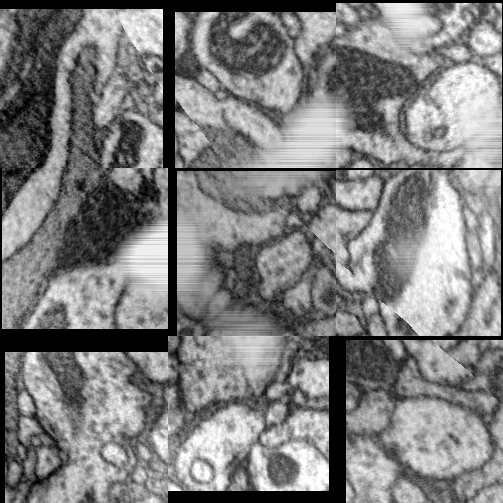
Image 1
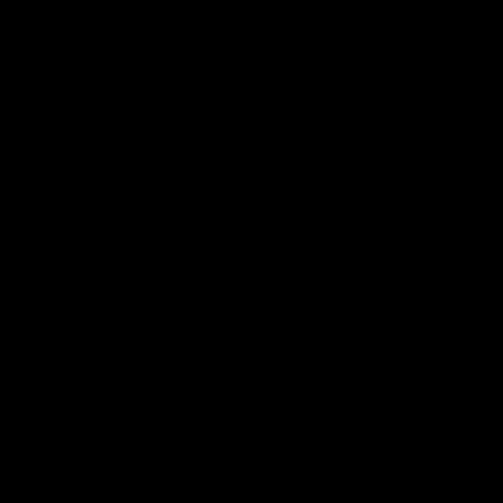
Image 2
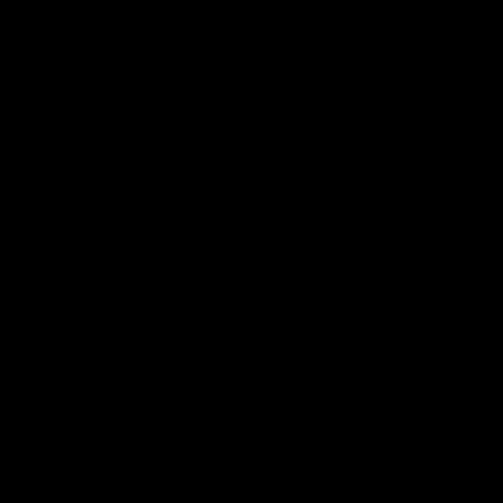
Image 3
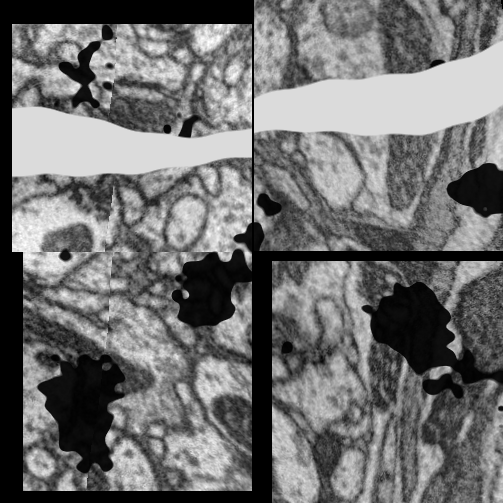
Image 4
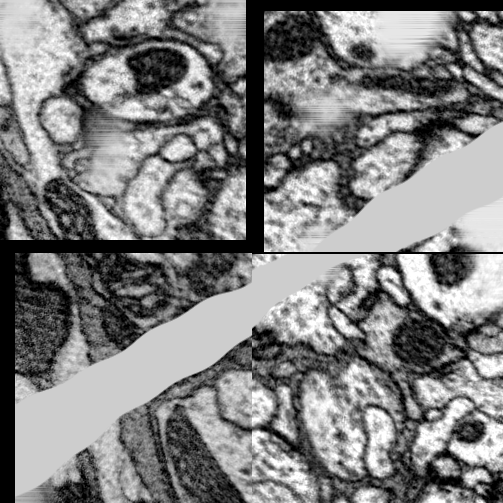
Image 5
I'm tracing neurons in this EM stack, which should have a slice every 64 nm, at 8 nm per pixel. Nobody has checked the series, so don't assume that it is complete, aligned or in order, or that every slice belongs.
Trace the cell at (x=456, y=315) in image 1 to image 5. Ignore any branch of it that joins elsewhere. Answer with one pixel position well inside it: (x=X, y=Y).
(x=463, y=264)

